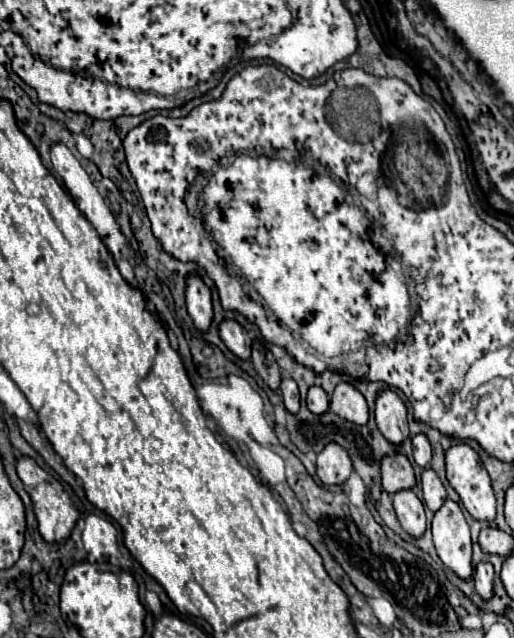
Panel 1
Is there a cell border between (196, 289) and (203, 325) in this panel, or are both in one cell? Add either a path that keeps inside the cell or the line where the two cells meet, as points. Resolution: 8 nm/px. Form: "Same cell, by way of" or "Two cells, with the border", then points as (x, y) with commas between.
Same cell, by way of (198, 317)

